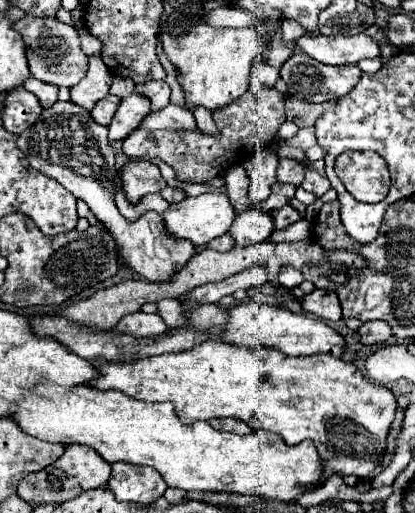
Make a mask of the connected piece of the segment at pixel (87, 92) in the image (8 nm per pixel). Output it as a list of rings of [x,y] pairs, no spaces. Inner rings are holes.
[[[99,55],[89,57],[89,71],[83,81],[79,81],[75,87],[71,87],[71,101],[91,109],[99,99],[103,99],[109,93],[111,87],[111,71],[105,67]]]

